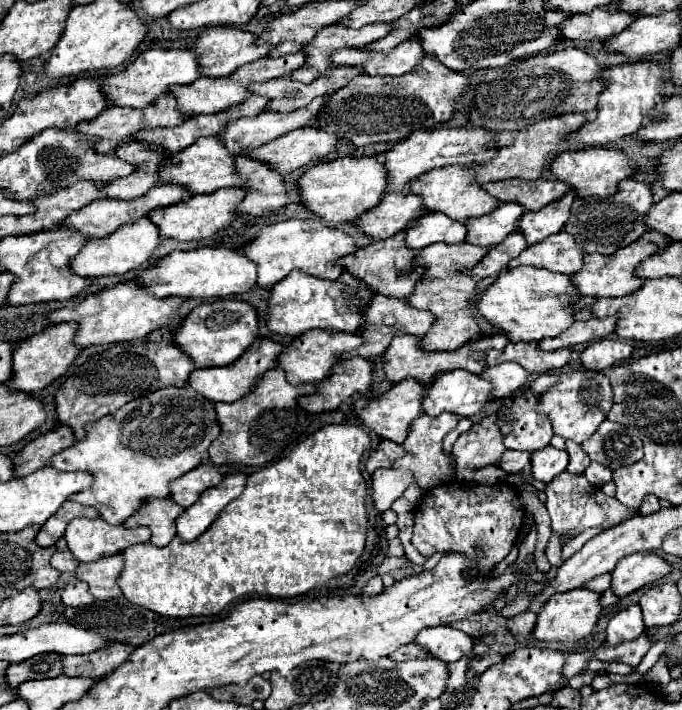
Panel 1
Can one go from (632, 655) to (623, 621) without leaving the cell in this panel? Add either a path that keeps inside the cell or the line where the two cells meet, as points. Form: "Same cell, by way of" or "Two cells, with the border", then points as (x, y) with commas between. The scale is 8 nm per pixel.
Two cells, with the border (605, 645), (617, 646), (621, 643), (634, 641), (637, 640), (645, 632)

